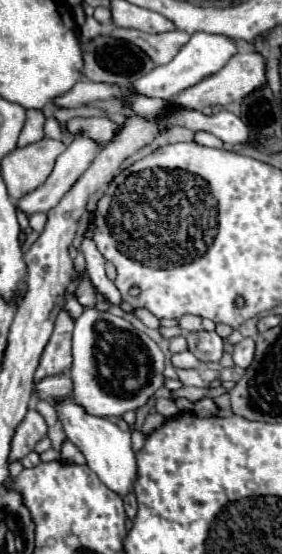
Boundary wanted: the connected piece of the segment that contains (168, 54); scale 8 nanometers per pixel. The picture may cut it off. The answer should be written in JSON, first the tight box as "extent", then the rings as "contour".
{"extent":[110,27,190,65],"contour":[[[114,27],[110,37],[118,37],[120,41],[130,41],[130,45],[138,45],[152,61],[154,65],[166,65],[174,59],[174,55],[186,45],[190,39],[188,33],[184,31],[170,31],[170,33],[142,33],[136,29],[118,29]]]}

